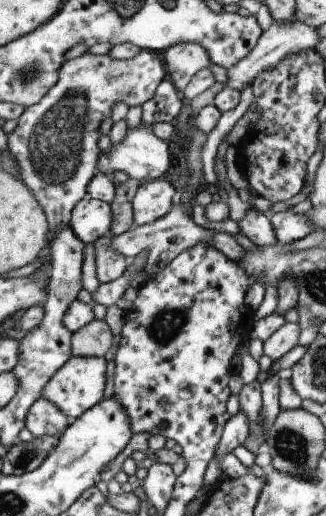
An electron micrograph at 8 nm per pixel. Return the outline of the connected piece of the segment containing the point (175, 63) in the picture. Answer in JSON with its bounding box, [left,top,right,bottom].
[165,43,212,94]

